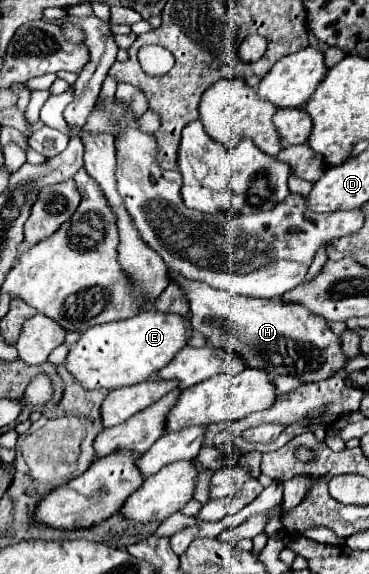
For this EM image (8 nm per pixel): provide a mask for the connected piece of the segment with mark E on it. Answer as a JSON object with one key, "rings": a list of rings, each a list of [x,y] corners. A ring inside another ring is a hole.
{"rings":[[[154,309],[140,311],[130,319],[86,329],[80,341],[72,345],[66,357],[66,367],[86,389],[118,389],[134,385],[172,361],[176,351],[180,351],[190,339],[188,329],[188,319],[182,315],[164,315]]]}

